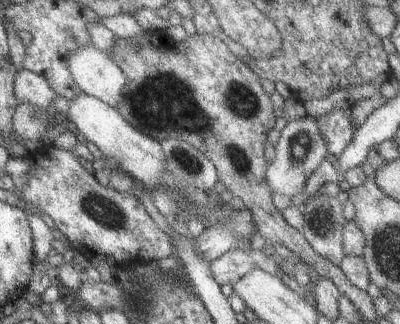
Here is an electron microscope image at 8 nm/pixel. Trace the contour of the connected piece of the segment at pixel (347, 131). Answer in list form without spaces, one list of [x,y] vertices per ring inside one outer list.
[[[335,108],[331,112],[323,111],[321,116],[313,118],[329,156],[340,154],[351,143],[355,135],[351,109]]]

